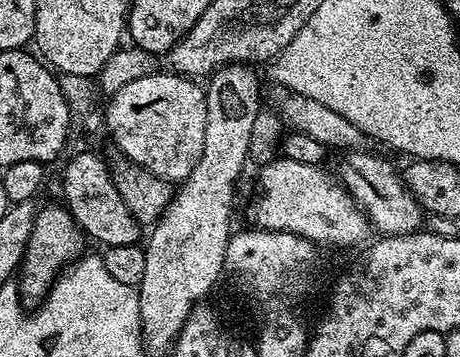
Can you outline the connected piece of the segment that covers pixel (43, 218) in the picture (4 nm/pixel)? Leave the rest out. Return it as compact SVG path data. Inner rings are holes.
M50 205L47 209L39 208L34 216L26 253L22 256L22 278L17 278L16 284L23 302L30 307L37 307L46 300L50 288L54 286L63 270L75 260L74 252L81 247L82 241L84 242L84 234L74 221L74 216L70 214L69 209L58 205Z

